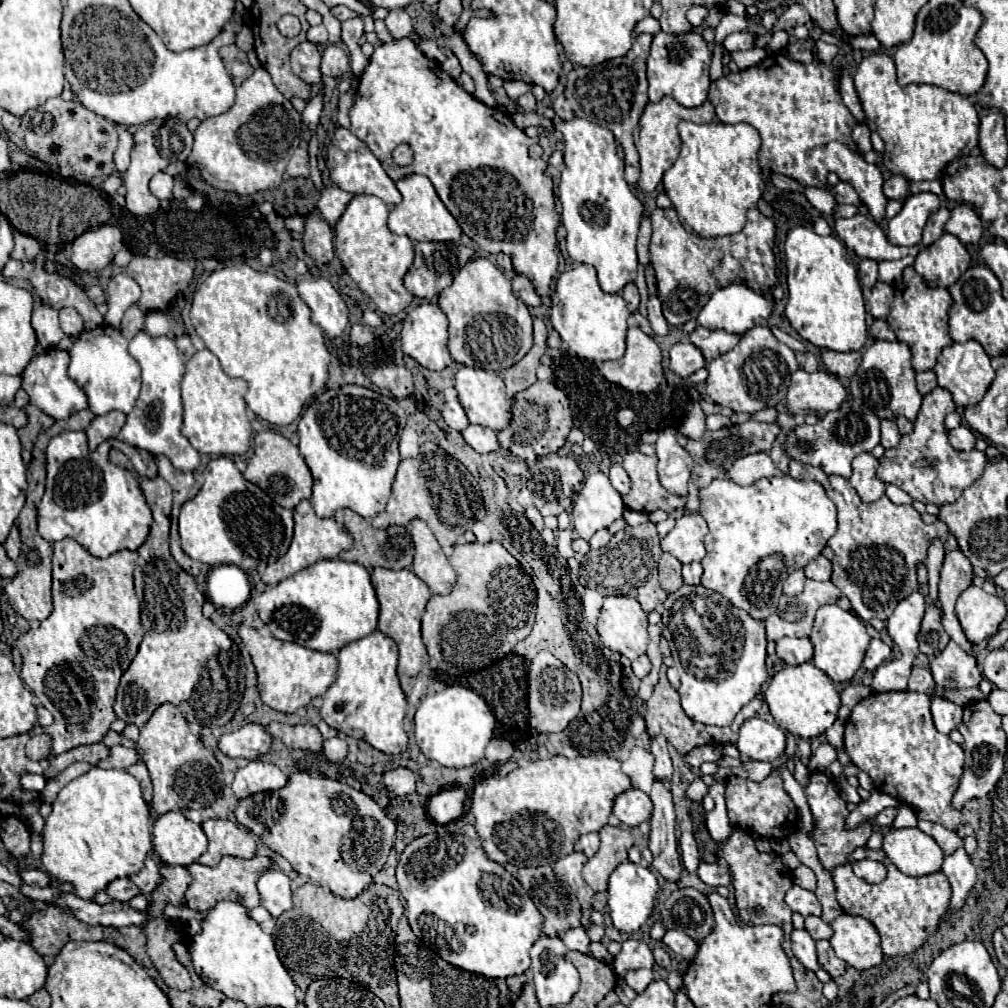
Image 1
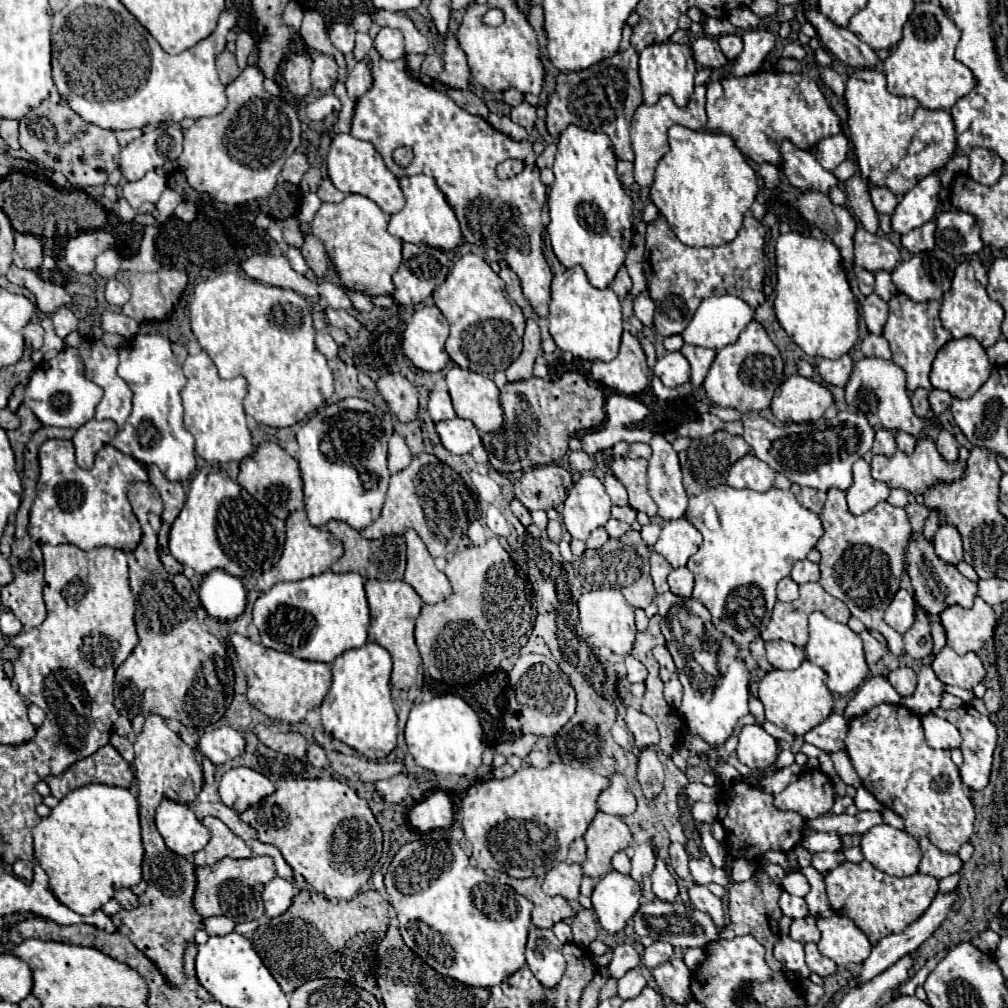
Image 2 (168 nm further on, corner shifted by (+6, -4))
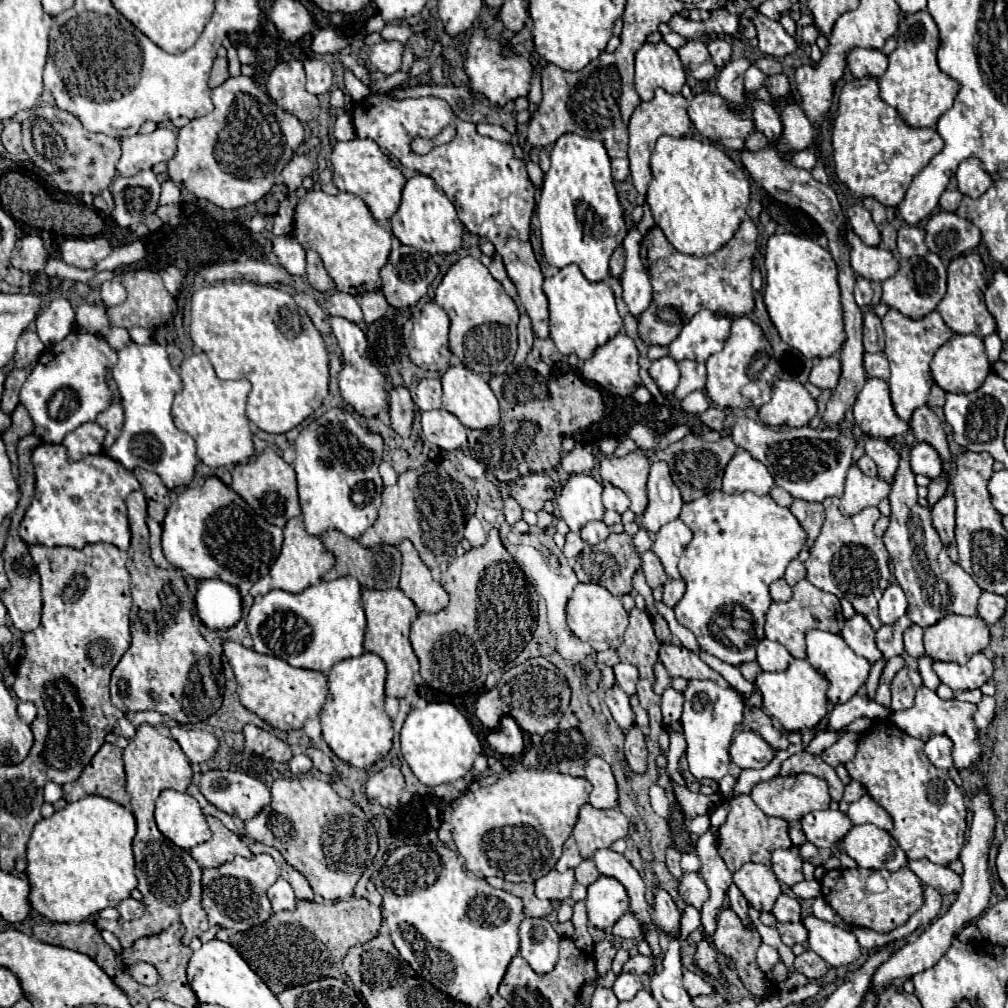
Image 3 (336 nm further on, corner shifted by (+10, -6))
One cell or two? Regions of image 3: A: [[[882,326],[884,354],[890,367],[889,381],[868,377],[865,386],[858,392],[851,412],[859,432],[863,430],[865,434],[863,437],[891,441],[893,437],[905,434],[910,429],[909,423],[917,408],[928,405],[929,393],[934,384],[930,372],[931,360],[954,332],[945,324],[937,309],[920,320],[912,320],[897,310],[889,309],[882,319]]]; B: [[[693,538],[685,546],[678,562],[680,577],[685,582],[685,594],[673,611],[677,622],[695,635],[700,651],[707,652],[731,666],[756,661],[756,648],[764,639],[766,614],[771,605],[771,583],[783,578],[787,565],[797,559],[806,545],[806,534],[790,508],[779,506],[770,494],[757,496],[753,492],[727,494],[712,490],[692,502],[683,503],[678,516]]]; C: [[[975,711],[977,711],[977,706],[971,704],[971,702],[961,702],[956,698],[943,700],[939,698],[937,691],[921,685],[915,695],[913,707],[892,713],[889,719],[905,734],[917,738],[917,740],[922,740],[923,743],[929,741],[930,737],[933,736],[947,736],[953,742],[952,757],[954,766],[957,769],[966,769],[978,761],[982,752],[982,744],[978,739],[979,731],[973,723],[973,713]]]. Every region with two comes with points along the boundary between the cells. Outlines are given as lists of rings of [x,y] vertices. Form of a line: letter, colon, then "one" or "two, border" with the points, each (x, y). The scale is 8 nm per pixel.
A: two, border (888, 381), (892, 409), (896, 415), (908, 423)
B: one
C: one

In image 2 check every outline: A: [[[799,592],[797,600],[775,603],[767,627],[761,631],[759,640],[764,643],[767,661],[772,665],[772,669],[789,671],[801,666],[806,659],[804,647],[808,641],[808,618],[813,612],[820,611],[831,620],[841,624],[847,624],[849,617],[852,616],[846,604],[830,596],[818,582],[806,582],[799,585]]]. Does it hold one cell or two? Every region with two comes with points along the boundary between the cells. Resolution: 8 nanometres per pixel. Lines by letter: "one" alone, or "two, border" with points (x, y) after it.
A: two, border (763, 642), (781, 639), (799, 645), (803, 649)

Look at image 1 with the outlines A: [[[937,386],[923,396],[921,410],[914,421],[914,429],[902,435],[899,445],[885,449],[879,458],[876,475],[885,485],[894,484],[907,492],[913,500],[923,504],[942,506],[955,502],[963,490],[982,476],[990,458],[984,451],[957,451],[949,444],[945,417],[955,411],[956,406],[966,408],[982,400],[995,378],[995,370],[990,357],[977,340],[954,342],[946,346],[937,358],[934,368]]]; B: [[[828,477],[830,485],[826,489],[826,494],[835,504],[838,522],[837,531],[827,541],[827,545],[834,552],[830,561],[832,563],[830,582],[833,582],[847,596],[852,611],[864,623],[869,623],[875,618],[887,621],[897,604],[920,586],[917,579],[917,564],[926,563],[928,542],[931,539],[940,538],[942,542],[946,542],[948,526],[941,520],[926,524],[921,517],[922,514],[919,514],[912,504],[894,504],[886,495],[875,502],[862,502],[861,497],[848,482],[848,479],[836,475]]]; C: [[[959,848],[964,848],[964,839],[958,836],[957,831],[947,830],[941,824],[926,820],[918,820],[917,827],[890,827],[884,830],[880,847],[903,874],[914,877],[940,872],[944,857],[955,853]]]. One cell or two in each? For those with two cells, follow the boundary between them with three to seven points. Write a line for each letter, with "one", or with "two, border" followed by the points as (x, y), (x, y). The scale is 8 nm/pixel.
A: two, border (938, 384), (952, 395), (952, 400), (956, 405)
B: one
C: two, border (917, 827), (939, 846), (943, 857)

